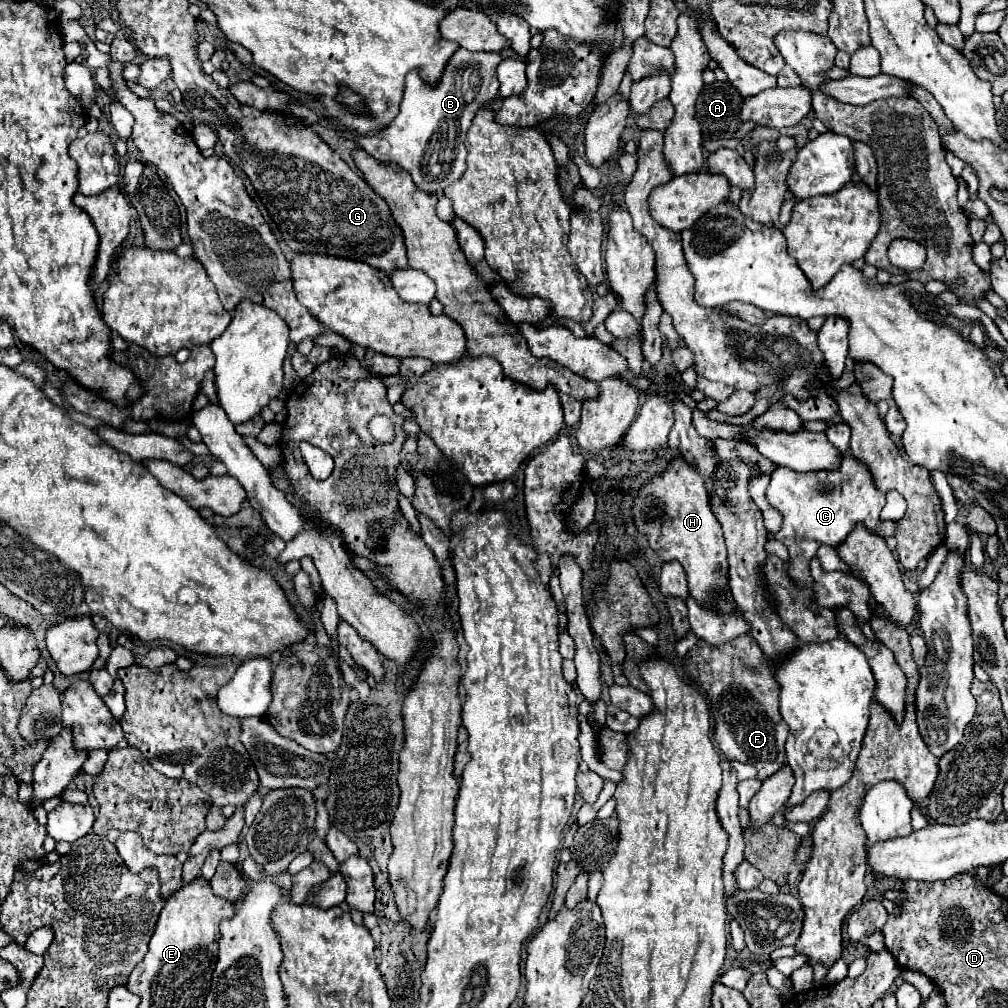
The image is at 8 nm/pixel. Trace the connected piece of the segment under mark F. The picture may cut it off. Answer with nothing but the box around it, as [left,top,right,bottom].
[685,635,787,779]

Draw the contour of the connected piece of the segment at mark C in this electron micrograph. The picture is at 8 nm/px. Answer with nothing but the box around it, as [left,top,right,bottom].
[765,457,897,587]

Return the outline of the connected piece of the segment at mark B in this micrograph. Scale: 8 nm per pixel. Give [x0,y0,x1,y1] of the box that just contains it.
[357,49,499,193]

